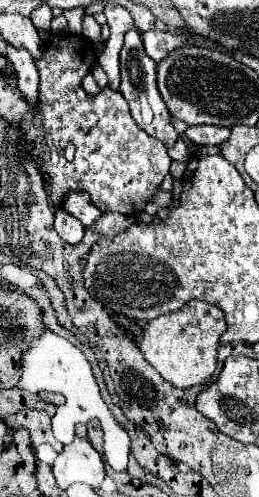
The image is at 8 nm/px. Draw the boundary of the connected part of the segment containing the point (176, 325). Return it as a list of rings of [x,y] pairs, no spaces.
[[[191,299],[179,311],[171,311],[163,317],[149,321],[143,327],[139,349],[145,359],[175,387],[189,389],[195,385],[207,385],[217,369],[217,351],[221,347],[219,337],[227,331],[225,313],[209,303]]]

